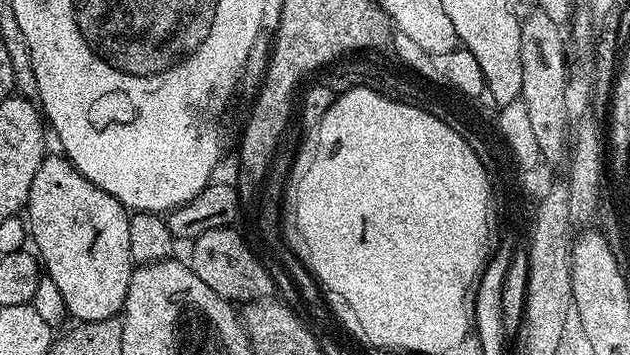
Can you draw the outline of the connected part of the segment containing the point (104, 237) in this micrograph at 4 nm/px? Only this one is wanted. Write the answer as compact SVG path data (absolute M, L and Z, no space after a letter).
M47 156L43 158L36 177L32 180L32 188L28 192L25 221L28 223L28 234L32 239L33 249L44 267L45 277L60 288L60 296L64 296L66 313L78 322L95 322L117 318L123 313L128 296L128 284L132 273L130 249L128 248L128 224L130 214L108 192L92 184L64 156Z

